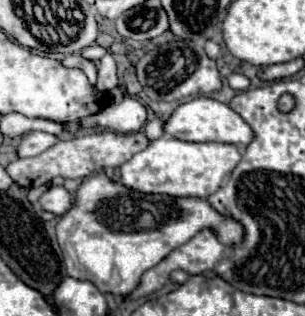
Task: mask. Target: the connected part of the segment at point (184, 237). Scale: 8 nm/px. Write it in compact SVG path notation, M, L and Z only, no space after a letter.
M95 172L95 176L85 178L77 186L71 208L55 226L67 274L89 280L97 284L101 292L115 296L131 294L139 286L143 272L157 266L171 250L207 228L215 232L221 244L243 242L243 226L239 220L215 212L207 200L143 194L111 180L105 172Z

